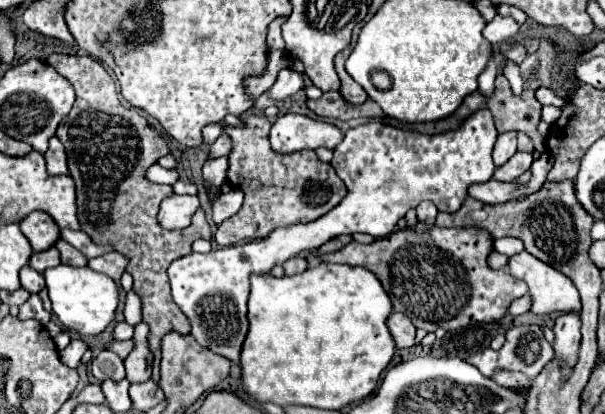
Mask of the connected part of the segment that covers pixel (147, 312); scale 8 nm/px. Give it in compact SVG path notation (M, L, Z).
M52 54L48 64L64 76L76 92L76 102L66 120L58 126L56 136L66 148L68 170L76 182L78 220L82 230L98 244L112 244L116 252L128 258L126 272L134 276L134 290L144 302L144 320L150 326L150 348L154 352L154 382L160 380L160 344L168 332L188 334L190 322L170 296L168 266L192 254L192 242L212 238L210 224L200 208L192 224L184 230L164 230L156 216L162 198L172 194L170 186L158 186L144 178L144 172L170 152L158 132L138 114L136 108L126 108L116 92L114 80L106 68L90 56Z

